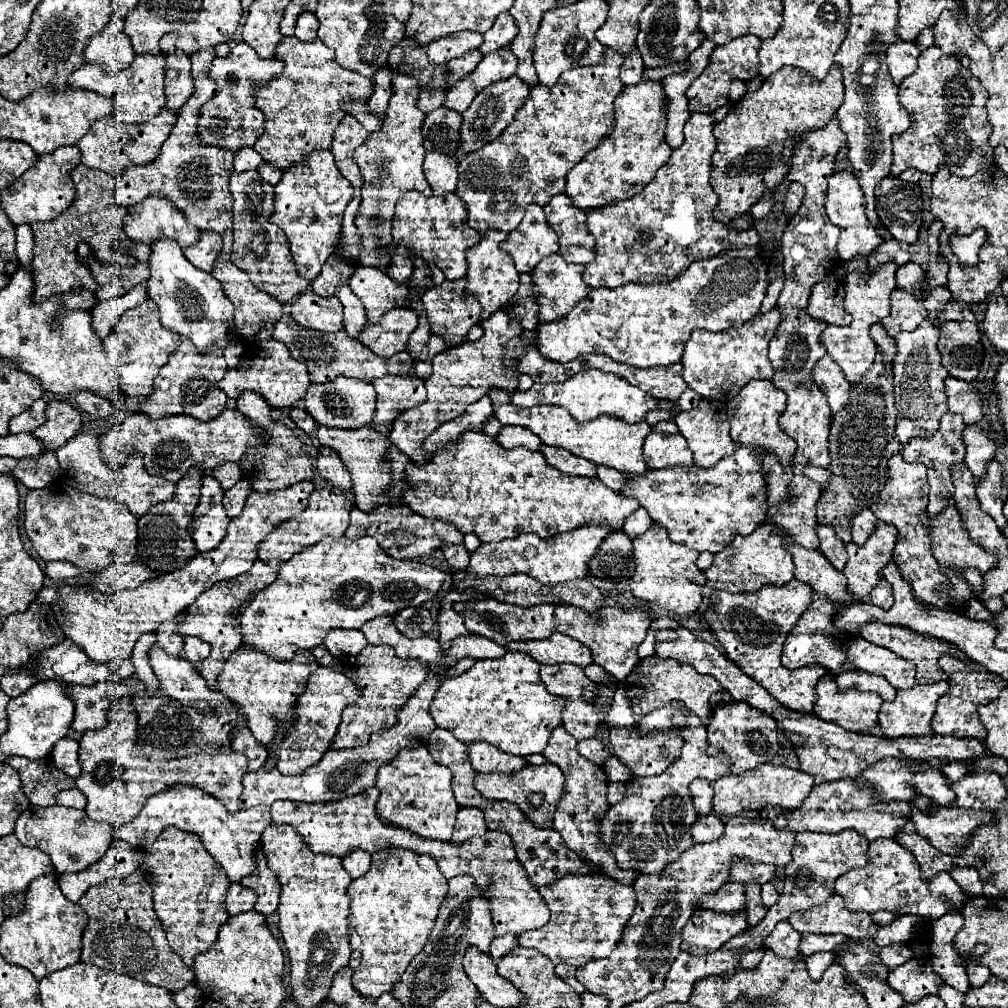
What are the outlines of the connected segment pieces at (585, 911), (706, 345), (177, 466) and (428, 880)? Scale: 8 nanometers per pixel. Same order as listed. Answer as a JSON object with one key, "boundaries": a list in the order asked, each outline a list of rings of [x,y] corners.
{"boundaries":[[[[569,873],[547,886],[541,886],[539,894],[551,908],[551,920],[537,932],[521,934],[517,942],[539,950],[553,964],[567,962],[571,966],[583,966],[589,960],[605,958],[617,946],[627,918],[635,910],[633,886],[619,884],[603,874],[589,876]]],[[[773,308],[767,314],[757,314],[741,328],[731,328],[725,332],[693,330],[681,358],[683,380],[699,396],[721,402],[729,402],[751,380],[771,380],[773,366],[769,362],[767,348],[769,340],[775,336],[775,328],[779,322],[781,312]]],[[[229,408],[211,422],[197,422],[191,416],[165,416],[161,420],[149,420],[145,414],[135,412],[111,432],[99,436],[101,458],[111,470],[121,470],[129,456],[139,454],[143,458],[145,470],[151,476],[161,476],[169,482],[181,480],[193,464],[201,464],[205,470],[213,470],[213,466],[223,462],[241,460],[245,448],[257,446],[261,446],[257,428],[253,428],[249,420],[241,416],[241,412]]],[[[381,848],[371,854],[371,868],[365,876],[353,880],[347,888],[351,898],[351,914],[349,914],[349,942],[351,942],[351,958],[349,968],[353,970],[353,988],[367,998],[379,998],[383,992],[393,990],[393,986],[401,980],[401,974],[417,956],[425,940],[435,924],[437,910],[447,894],[447,880],[441,876],[437,868],[437,860],[429,854],[417,854],[407,848]]]]}

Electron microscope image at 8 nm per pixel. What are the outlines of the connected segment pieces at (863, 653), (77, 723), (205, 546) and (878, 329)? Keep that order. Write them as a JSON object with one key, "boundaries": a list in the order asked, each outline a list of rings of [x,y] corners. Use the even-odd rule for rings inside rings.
{"boundaries":[[[[855,638],[855,642],[849,646],[849,660],[855,664],[857,670],[885,676],[895,690],[907,690],[915,686],[913,662],[899,658],[887,648],[875,646],[867,640]]],[[[97,682],[93,686],[67,686],[65,692],[75,704],[71,728],[77,732],[97,730],[107,724],[109,704],[117,698],[131,696],[131,688],[115,682]]],[[[205,476],[201,486],[199,506],[195,508],[191,526],[187,528],[189,536],[195,542],[197,552],[207,552],[217,548],[217,544],[225,536],[229,518],[225,514],[221,500],[223,500],[221,486],[215,482],[213,476]]],[[[875,324],[875,326],[871,328],[871,336],[873,336],[873,340],[875,340],[879,352],[885,356],[885,362],[891,364],[893,358],[895,358],[895,350],[897,350],[895,340],[887,334],[887,330],[883,330],[881,324]]]]}

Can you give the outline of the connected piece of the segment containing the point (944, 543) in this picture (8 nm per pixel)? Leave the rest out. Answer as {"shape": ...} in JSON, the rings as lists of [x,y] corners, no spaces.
{"shape":[[[955,506],[949,508],[949,512],[943,512],[941,516],[937,516],[937,520],[929,520],[929,524],[933,524],[933,554],[937,556],[937,562],[941,564],[941,570],[949,576],[951,586],[947,588],[949,594],[957,596],[961,602],[967,602],[971,598],[971,588],[969,584],[965,584],[965,580],[959,578],[957,568],[979,568],[983,574],[989,572],[991,568],[997,566],[997,554],[991,554],[987,550],[983,550],[981,546],[977,546],[977,542],[971,542],[969,532],[965,530],[965,524],[961,522],[961,514]]]}

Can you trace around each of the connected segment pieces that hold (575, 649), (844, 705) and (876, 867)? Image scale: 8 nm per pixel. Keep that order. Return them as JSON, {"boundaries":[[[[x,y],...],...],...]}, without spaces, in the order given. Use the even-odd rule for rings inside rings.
{"boundaries":[[[[555,634],[549,636],[545,640],[527,640],[527,642],[513,642],[505,646],[509,652],[529,652],[535,660],[539,660],[539,652],[547,652],[545,654],[545,662],[547,664],[561,664],[561,662],[569,662],[569,664],[577,664],[581,668],[593,662],[591,651],[587,646],[581,646],[573,640],[569,640],[567,636]]],[[[825,674],[817,684],[817,704],[813,714],[851,732],[867,732],[877,726],[877,712],[883,704],[879,694],[857,688],[841,690],[833,674]]],[[[877,838],[869,842],[867,858],[869,858],[867,866],[849,870],[847,874],[839,876],[835,882],[835,892],[845,896],[845,904],[849,904],[849,908],[853,910],[865,910],[865,912],[889,910],[899,916],[917,914],[935,920],[947,914],[949,906],[955,906],[959,910],[967,900],[957,882],[947,872],[939,872],[933,880],[921,880],[915,856],[911,856],[911,852],[901,844],[897,844],[893,838]],[[931,882],[933,882],[933,894],[929,890]]]]}

